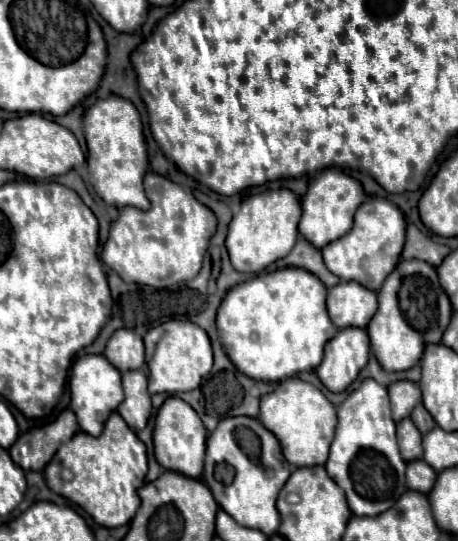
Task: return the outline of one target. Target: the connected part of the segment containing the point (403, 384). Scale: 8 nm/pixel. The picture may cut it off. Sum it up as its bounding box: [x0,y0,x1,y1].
[389,381,421,423]

